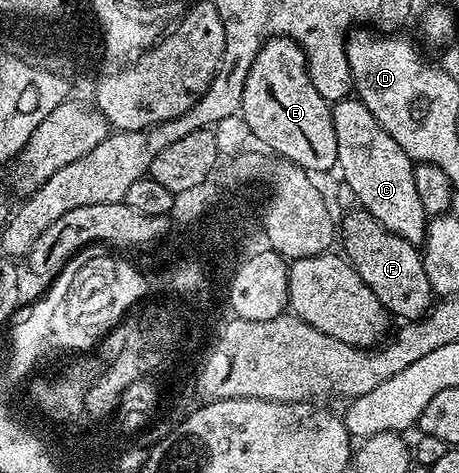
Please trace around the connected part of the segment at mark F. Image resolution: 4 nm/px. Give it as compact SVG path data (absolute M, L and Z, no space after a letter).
M364 209L349 211L345 220L340 220L339 235L345 238L344 258L363 277L363 281L379 297L379 301L385 306L390 316L401 321L412 321L426 315L434 306L435 296L431 289L431 281L427 279L427 269L423 269L421 251L418 244L411 241L403 241L395 233L383 229L371 213Z

